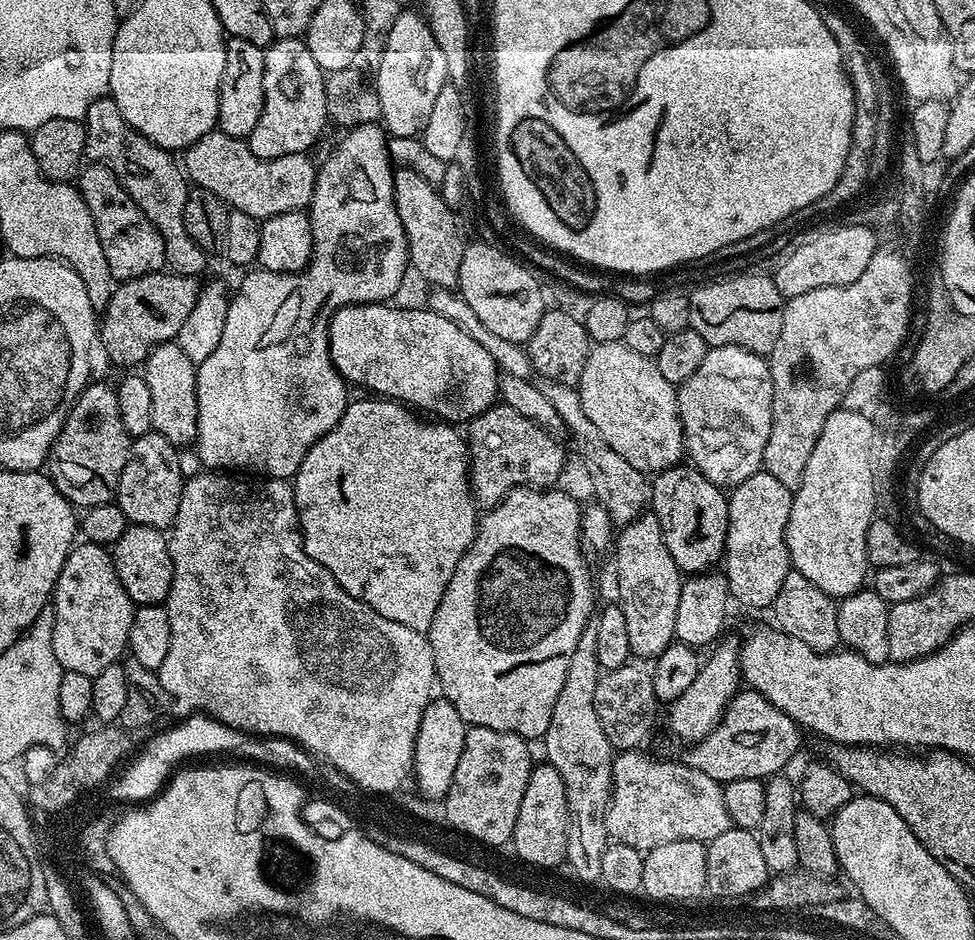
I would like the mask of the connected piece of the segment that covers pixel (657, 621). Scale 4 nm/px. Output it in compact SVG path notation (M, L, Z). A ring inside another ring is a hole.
M642 514L637 520L623 525L614 540L616 548L616 588L620 591L618 603L626 614L626 631L630 637L632 656L641 661L651 661L662 654L666 646L676 640L676 623L678 622L678 598L682 573L680 567L670 558L670 550L666 550L666 542L662 538L662 526L658 526L658 518L651 514Z

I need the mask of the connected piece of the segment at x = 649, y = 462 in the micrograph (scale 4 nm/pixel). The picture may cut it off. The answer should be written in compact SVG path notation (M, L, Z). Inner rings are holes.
M623 342L595 345L588 353L586 366L582 366L578 391L582 398L582 410L586 410L586 418L590 418L602 438L606 438L610 450L615 450L619 456L626 458L634 470L655 474L667 468L675 468L685 459L684 431L676 401L678 388L665 379L653 357L634 354L634 350L627 348Z

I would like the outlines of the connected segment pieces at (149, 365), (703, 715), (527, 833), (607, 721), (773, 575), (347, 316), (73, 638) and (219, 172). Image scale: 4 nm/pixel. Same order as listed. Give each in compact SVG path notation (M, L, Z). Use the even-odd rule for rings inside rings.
M175 342L158 345L142 365L142 375L146 386L150 386L150 399L153 400L152 431L162 434L170 443L177 446L195 445L198 430L198 394L196 393L197 365L182 354L180 345Z
M721 639L701 663L698 678L694 678L694 683L683 692L682 698L667 705L668 728L678 739L685 740L686 745L693 746L711 734L719 726L729 702L741 690L740 647L737 642Z
M541 764L533 767L527 782L510 844L522 861L540 868L554 868L560 864L562 866L567 859L568 803L561 775L552 764Z
M635 663L607 669L600 677L598 690L594 690L594 710L598 710L598 722L602 722L602 730L613 749L621 752L639 749L656 724L658 701L654 694L651 671Z
M758 471L727 493L728 529L722 571L733 601L744 608L771 609L790 570L786 522L790 518L793 489L782 486L774 474Z
M388 302L351 304L339 308L328 324L328 345L334 366L349 385L369 388L369 393L395 400L424 412L437 412L441 421L463 425L482 414L498 400L498 369L494 358L486 354L486 346L478 346L466 330L458 330L454 322L434 314L427 307L391 308Z
M80 542L73 547L56 583L54 607L56 609L56 621L52 631L54 658L58 658L65 672L94 677L102 674L106 666L117 663L121 659L120 655L125 655L134 605L114 570L112 553L105 545Z
M214 130L210 134L198 138L198 142L194 142L188 148L183 149L182 168L187 179L195 187L210 190L210 194L214 194L219 200L224 201L229 209L242 214L250 214L254 219L263 222L278 214L307 209L314 194L317 169L317 165L312 164L310 157L311 155L299 152L298 154L286 154L282 158L274 158L273 160L259 160L248 149L248 145L244 140Z

